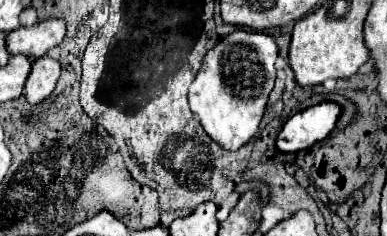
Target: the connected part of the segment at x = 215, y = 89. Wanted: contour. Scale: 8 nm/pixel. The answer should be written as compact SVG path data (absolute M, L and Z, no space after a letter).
M234 31L222 37L216 47L206 53L202 67L190 85L188 101L204 131L226 151L244 147L258 133L276 79L276 57L278 47L274 37L262 31Z

